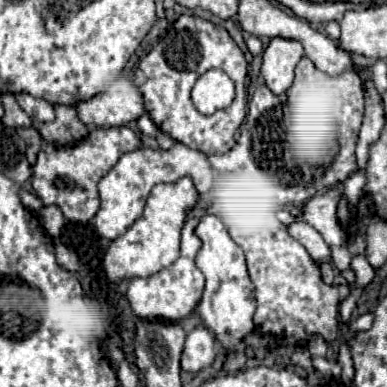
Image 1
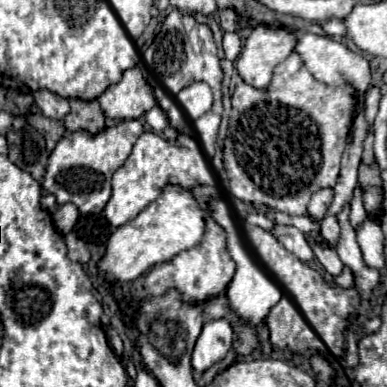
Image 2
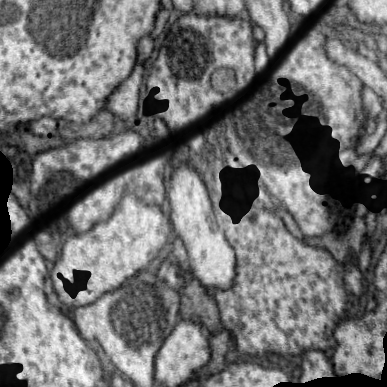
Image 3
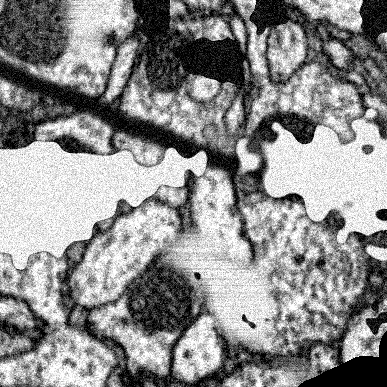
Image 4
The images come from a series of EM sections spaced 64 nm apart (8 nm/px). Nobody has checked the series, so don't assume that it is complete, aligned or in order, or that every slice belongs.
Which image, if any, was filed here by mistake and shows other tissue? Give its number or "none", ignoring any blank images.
none

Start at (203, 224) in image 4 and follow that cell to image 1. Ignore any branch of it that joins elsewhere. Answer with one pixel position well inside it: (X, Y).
(228, 304)

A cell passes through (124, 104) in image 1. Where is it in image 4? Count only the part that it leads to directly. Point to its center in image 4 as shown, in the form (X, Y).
(124, 63)

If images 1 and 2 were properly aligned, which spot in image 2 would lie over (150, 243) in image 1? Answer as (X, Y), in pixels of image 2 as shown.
(167, 227)

